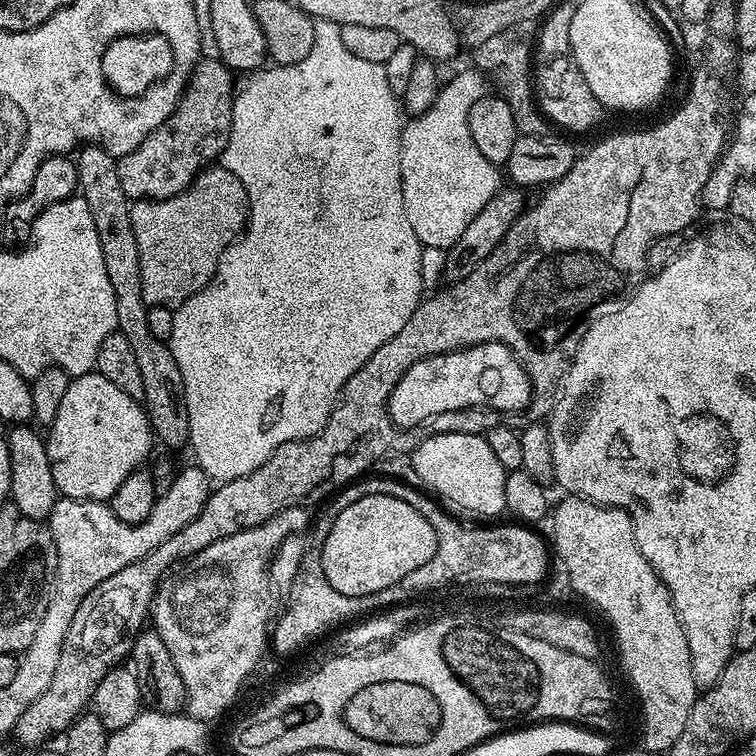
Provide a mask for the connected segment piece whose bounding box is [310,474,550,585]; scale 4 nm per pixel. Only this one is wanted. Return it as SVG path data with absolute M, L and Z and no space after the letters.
M379 474L357 479L339 489L319 509L321 512L317 516L315 513L314 523L310 528L313 545L319 546L326 542L326 534L330 534L330 526L334 526L334 518L338 518L338 514L342 510L346 510L346 506L358 502L358 498L374 494L397 496L402 498L402 502L410 502L410 506L414 506L414 510L418 510L418 514L426 517L430 526L434 526L436 553L434 558L430 558L430 562L426 562L426 566L418 566L420 572L416 571L416 576L420 576L420 580L424 580L424 584L435 585L437 581L452 580L452 576L476 576L476 580L535 580L538 576L547 577L549 575L548 552L544 549L543 542L532 533L535 531L531 527L508 522L512 524L500 524L497 528L467 528L466 525L459 524L447 512L449 509L443 503L433 499L427 491L405 484L402 480L394 480Z

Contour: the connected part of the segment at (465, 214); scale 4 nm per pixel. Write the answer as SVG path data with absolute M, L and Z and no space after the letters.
M475 66L461 67L454 78L443 81L434 104L425 113L413 115L400 129L400 169L406 218L414 226L425 249L447 250L465 232L466 226L502 187L502 172L474 146L468 115L481 98L489 95L490 81Z

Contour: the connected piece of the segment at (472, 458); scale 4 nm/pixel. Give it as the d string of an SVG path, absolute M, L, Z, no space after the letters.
M428 434L413 447L410 459L420 484L449 505L457 504L476 516L496 516L506 509L508 473L494 458L487 439L474 434Z

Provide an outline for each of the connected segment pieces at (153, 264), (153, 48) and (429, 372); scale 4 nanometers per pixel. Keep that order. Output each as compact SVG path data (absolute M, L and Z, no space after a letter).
M209 166L177 196L165 200L133 200L130 226L138 244L141 288L148 306L179 306L209 284L222 254L248 226L246 186L223 166Z
M150 28L150 30L132 30L114 34L106 46L102 48L100 66L106 68L106 78L110 86L120 94L120 100L140 100L154 88L166 84L174 70L178 68L178 44L166 36L166 32Z
M491 340L458 351L419 360L399 379L388 399L388 416L397 427L412 430L431 416L456 409L487 407L506 413L525 411L532 400L532 384L511 348Z

